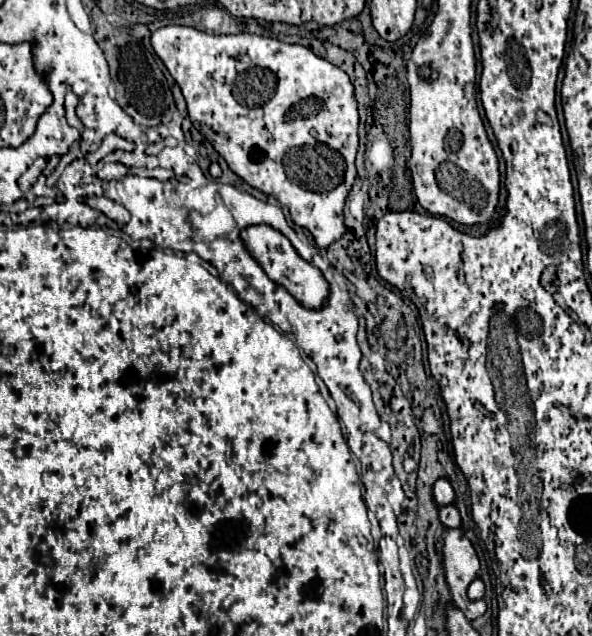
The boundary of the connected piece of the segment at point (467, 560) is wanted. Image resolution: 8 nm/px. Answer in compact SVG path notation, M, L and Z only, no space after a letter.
M447 529L443 535L443 567L455 605L467 619L479 619L487 610L486 602L483 599L467 599L467 587L477 577L479 559L471 541L463 535L461 529Z

